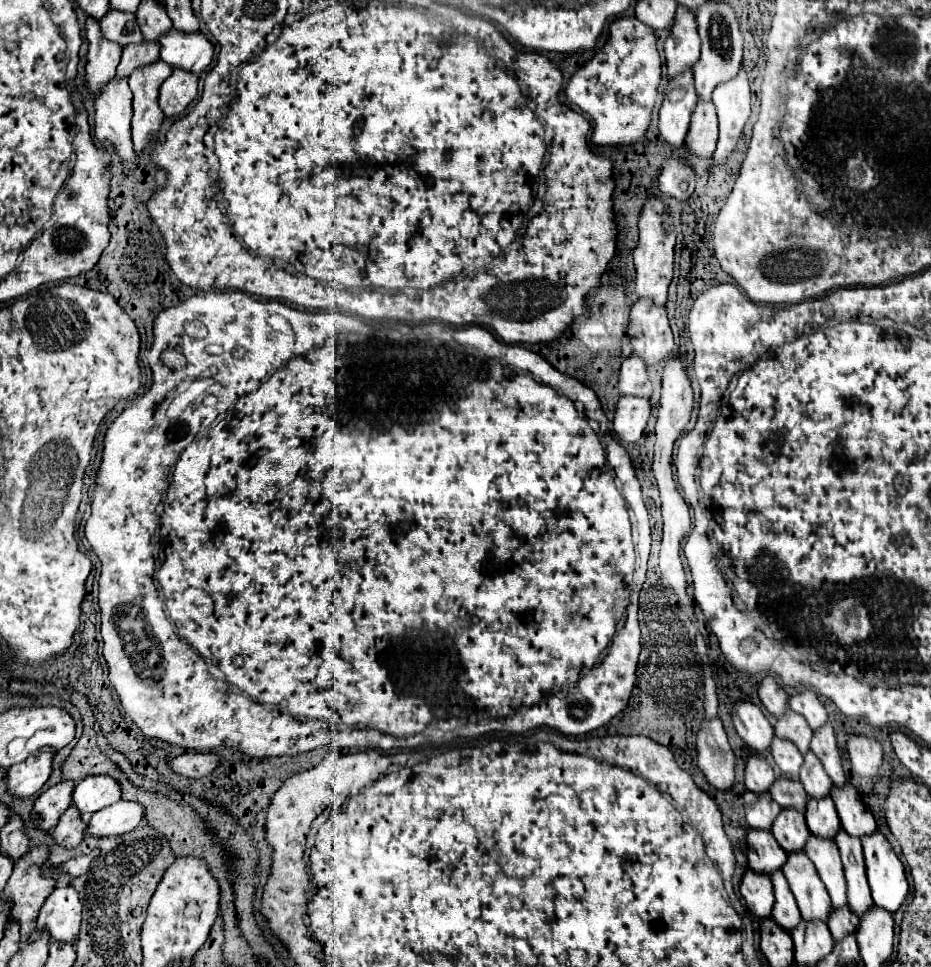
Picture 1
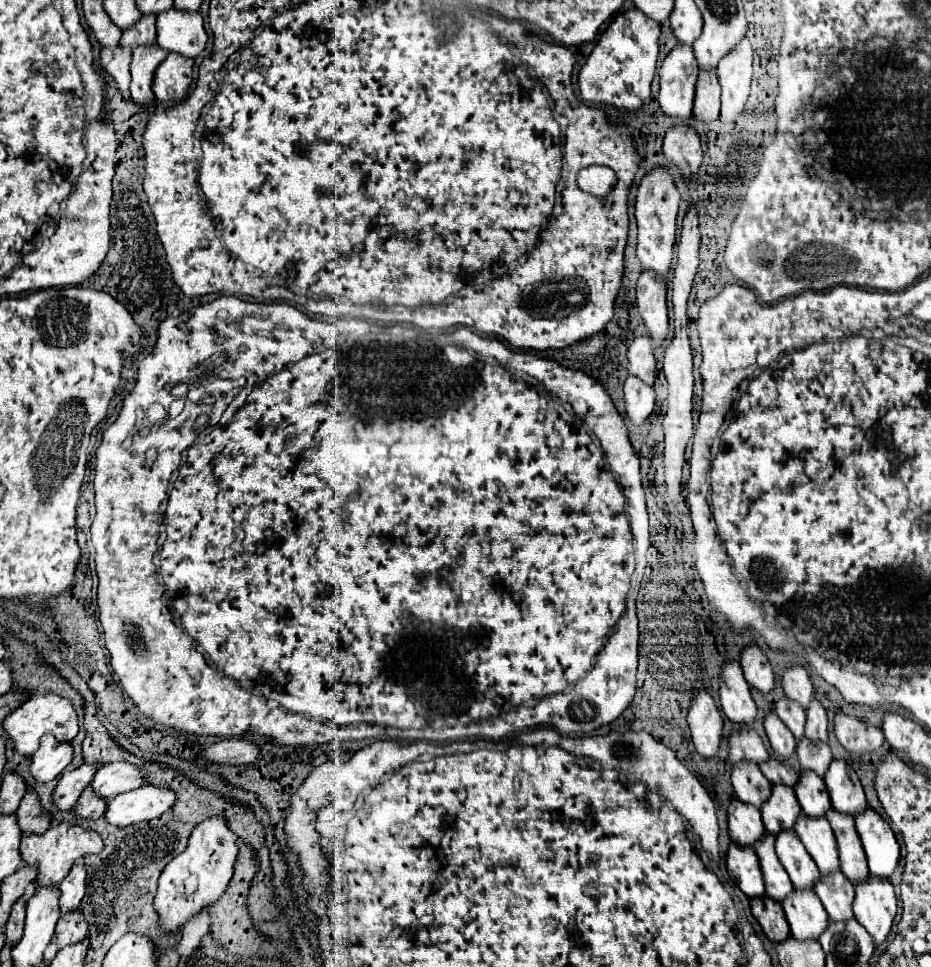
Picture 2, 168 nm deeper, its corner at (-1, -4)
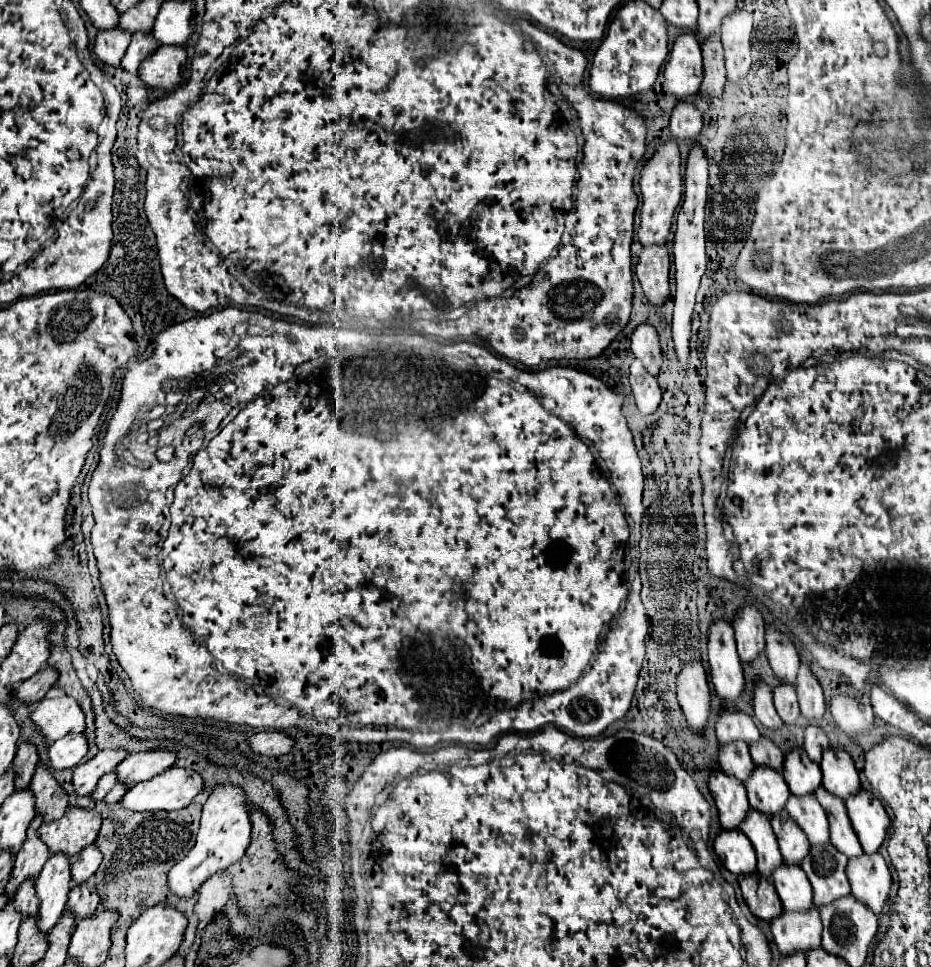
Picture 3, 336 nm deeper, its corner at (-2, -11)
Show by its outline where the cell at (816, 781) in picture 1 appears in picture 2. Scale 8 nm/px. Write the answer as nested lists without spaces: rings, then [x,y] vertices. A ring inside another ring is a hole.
[[[803,737],[803,741],[799,741],[797,757],[799,757],[801,769],[811,769],[819,777],[823,777],[829,763],[833,761],[833,755],[831,755],[831,749],[827,743],[815,743],[807,737]]]

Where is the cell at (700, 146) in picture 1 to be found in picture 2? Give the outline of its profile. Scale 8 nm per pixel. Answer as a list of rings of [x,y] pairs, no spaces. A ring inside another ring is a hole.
[[[699,69],[697,91],[695,91],[695,109],[693,115],[703,123],[711,123],[719,117],[719,97],[721,87],[715,75],[715,69]]]

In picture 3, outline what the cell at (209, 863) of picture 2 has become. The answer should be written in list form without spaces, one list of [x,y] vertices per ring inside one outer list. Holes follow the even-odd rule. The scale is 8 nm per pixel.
[[[220,786],[214,788],[214,792],[208,796],[202,818],[200,818],[200,830],[196,836],[194,848],[188,852],[186,858],[182,858],[170,872],[168,872],[168,888],[172,894],[180,898],[192,898],[198,888],[210,880],[214,874],[228,870],[230,866],[238,864],[250,844],[250,822],[244,806],[244,796],[238,786]]]

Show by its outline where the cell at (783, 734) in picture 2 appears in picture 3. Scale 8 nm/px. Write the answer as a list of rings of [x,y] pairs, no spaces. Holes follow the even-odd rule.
[[[760,684],[756,688],[754,712],[756,712],[756,718],[760,720],[760,724],[764,728],[768,728],[768,730],[780,730],[782,728],[782,720],[774,708],[774,702],[772,702],[772,692],[766,684]]]

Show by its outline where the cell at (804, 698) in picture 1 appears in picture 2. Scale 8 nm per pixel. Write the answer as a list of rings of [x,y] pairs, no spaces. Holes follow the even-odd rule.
[[[791,665],[785,669],[785,673],[781,675],[781,685],[787,697],[791,697],[793,701],[799,701],[803,707],[809,705],[811,697],[813,697],[813,683],[809,679],[809,673],[803,665]]]

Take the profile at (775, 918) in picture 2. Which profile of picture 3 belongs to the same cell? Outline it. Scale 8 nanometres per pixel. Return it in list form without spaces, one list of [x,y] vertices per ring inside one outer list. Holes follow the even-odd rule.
[[[760,874],[744,876],[740,878],[742,896],[750,908],[750,912],[764,920],[772,922],[782,914],[782,904],[778,900],[778,894],[774,892],[774,884],[770,880],[764,880]]]

